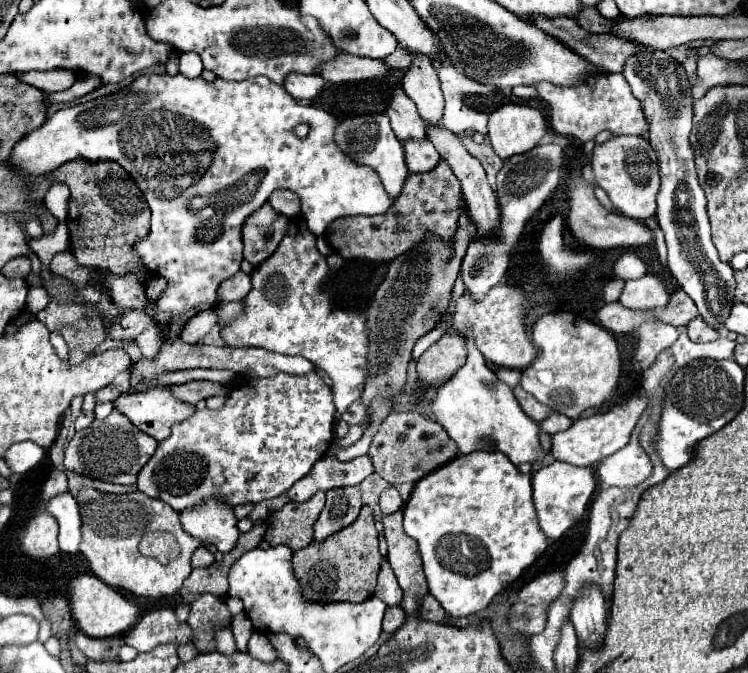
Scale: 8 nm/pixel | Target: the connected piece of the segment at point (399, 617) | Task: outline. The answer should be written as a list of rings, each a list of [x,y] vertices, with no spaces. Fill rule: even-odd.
[[[384,614],[384,620],[382,620],[382,630],[386,634],[392,634],[398,630],[398,626],[402,626],[404,622],[404,614]]]

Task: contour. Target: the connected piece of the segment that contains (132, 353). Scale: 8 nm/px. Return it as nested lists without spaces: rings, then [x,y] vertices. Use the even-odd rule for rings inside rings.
[[[124,338],[124,340],[122,340],[122,348],[124,348],[124,352],[132,358],[132,362],[136,362],[136,360],[140,358],[140,348],[138,348],[138,344],[136,344],[136,338]]]

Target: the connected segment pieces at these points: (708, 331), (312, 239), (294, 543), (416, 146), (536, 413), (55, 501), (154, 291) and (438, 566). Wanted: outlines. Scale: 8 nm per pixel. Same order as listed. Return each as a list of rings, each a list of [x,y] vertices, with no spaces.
[[[696,316],[690,324],[688,324],[688,338],[692,342],[712,342],[718,338],[718,332],[714,328],[710,328],[700,316]]]
[[[302,216],[290,218],[288,232],[284,240],[280,242],[278,250],[264,260],[258,270],[252,272],[252,290],[242,300],[244,312],[232,320],[222,324],[220,336],[226,346],[232,348],[264,348],[278,354],[288,356],[304,356],[310,360],[318,370],[326,372],[332,378],[334,386],[334,404],[338,412],[344,412],[356,398],[362,396],[364,382],[368,378],[368,326],[366,326],[366,314],[364,312],[352,312],[342,310],[334,304],[332,296],[324,290],[324,280],[328,276],[330,268],[326,264],[326,258],[316,248],[316,236],[304,226]]]
[[[324,492],[314,494],[306,502],[288,502],[268,516],[264,542],[270,546],[284,544],[292,550],[306,548],[314,540],[314,524],[324,508]]]
[[[424,138],[424,140],[404,142],[404,158],[410,172],[426,172],[438,164],[440,154],[432,146],[432,142]]]
[[[516,386],[514,388],[514,396],[516,396],[516,400],[520,402],[520,406],[522,406],[522,410],[534,420],[534,422],[542,422],[544,418],[548,418],[548,414],[552,414],[552,410],[550,410],[550,406],[544,406],[544,404],[540,404],[540,402],[536,402],[536,398],[532,398],[528,392],[524,392],[520,386]]]
[[[64,492],[44,502],[44,508],[60,524],[60,550],[68,554],[78,552],[78,544],[82,538],[82,518],[80,518],[78,502],[68,492]]]
[[[152,276],[150,282],[146,284],[146,294],[148,294],[148,298],[156,302],[156,300],[162,296],[162,292],[166,290],[166,286],[168,286],[166,278],[162,278],[162,276]]]
[[[484,450],[460,454],[416,482],[404,508],[404,532],[418,542],[430,594],[452,618],[464,618],[484,610],[500,590],[542,556],[549,544],[538,526],[536,508],[532,506],[530,476],[520,474],[502,452]]]

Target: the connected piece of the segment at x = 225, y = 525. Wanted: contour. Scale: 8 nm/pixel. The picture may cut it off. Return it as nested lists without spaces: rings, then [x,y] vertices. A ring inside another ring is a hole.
[[[220,498],[204,500],[192,510],[180,512],[180,522],[190,536],[202,540],[206,546],[214,546],[220,552],[232,550],[240,536],[234,510]]]

